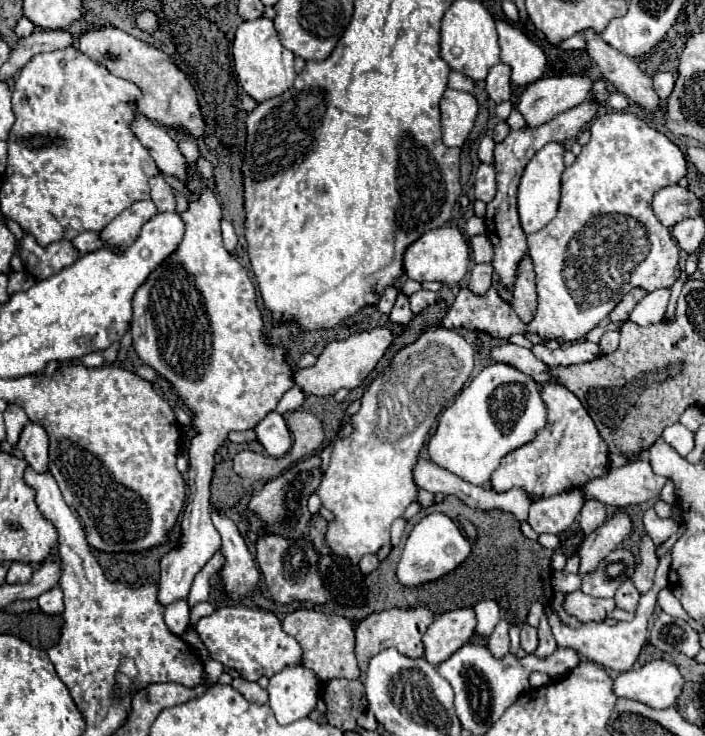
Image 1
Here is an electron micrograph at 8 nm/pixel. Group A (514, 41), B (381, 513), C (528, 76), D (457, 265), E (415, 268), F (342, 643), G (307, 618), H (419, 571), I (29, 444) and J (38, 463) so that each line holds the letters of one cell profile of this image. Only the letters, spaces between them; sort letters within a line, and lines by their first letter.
A C
B
D E
F G
H
I J

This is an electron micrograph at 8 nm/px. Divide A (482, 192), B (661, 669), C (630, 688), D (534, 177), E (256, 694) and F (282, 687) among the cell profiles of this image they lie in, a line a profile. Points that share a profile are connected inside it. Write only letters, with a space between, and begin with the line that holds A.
A
B C
D
E
F

